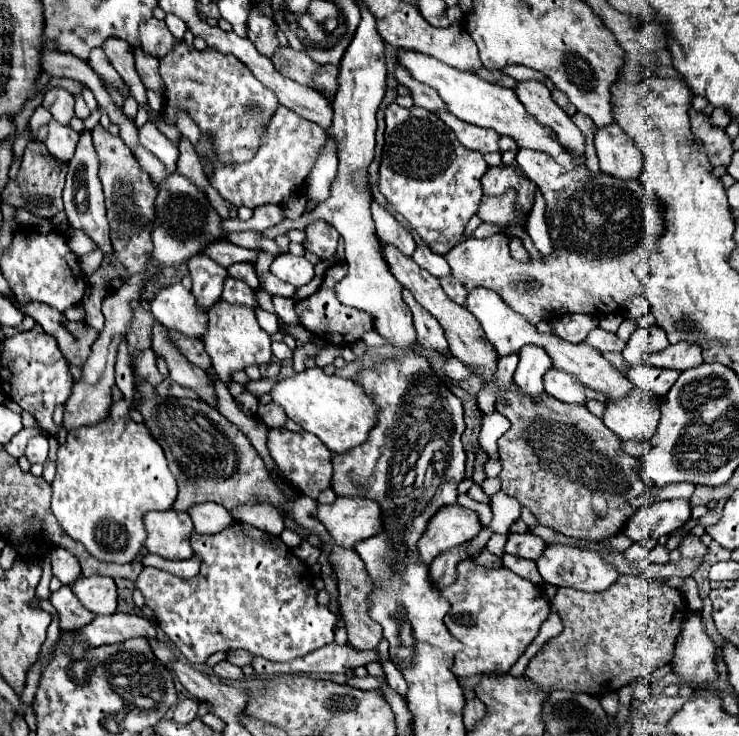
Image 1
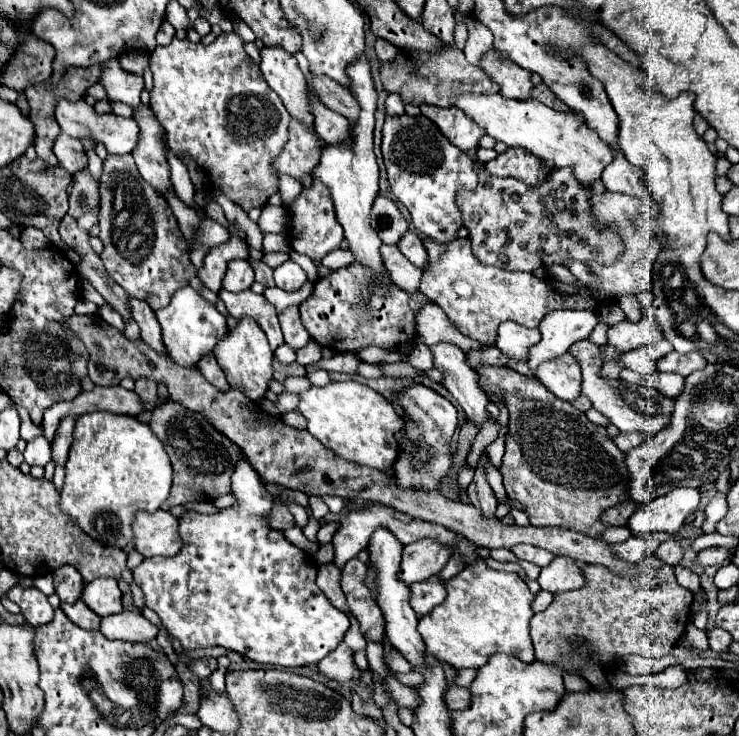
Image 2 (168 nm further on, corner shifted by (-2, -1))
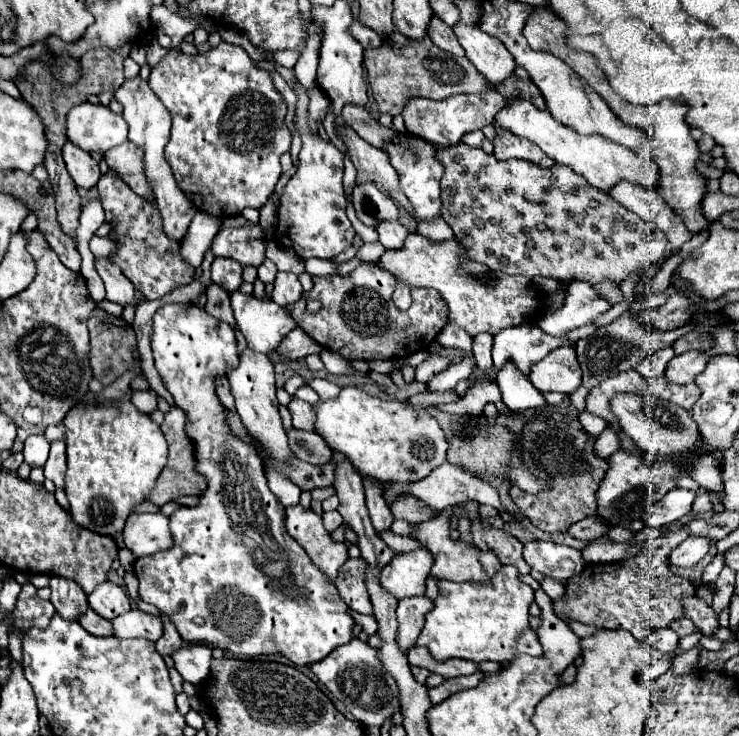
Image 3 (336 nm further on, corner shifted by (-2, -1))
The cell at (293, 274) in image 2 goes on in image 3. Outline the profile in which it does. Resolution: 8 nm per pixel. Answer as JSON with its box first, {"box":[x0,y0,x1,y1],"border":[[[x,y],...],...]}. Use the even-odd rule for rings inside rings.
{"box":[272,272,302,306],"border":[[[278,272],[274,280],[274,292],[272,300],[280,306],[294,304],[302,296],[302,286],[298,282],[298,276],[292,272]]]}

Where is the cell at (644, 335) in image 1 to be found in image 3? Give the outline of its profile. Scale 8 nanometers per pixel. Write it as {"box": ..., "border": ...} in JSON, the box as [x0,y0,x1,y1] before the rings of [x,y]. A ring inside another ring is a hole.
{"box":[636,348,674,378],"border":[[[666,348],[666,350],[658,350],[654,352],[652,356],[644,358],[642,362],[638,362],[636,370],[644,376],[644,378],[660,378],[664,376],[664,370],[666,370],[666,364],[674,358],[674,348]]]}

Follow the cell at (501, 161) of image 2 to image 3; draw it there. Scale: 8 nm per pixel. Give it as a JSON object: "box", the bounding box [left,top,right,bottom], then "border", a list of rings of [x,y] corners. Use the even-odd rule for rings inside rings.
{"box":[494,126,546,166],"border":[[[496,126],[496,130],[498,130],[498,138],[494,140],[494,156],[496,156],[498,160],[522,158],[522,160],[528,160],[528,162],[534,162],[534,164],[538,164],[538,166],[540,166],[540,162],[546,158],[546,154],[544,154],[544,152],[542,152],[538,146],[534,146],[530,140],[520,138],[520,136],[514,136],[514,134],[506,132],[506,130],[500,130],[498,126]]]}

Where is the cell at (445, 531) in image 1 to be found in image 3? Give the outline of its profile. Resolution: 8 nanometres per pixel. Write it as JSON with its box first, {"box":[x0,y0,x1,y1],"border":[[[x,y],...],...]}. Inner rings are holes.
{"box":[380,548,434,600],"border":[[[426,548],[396,554],[392,562],[382,568],[380,584],[398,600],[406,596],[420,596],[426,590],[426,578],[430,576],[432,564],[434,558]]]}

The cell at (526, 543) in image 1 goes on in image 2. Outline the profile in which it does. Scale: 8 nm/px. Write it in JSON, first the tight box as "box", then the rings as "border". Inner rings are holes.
{"box":[512,544,554,566],"border":[[[518,544],[512,548],[512,552],[520,558],[520,560],[528,560],[532,564],[538,564],[538,566],[548,566],[552,560],[554,560],[554,554],[544,550],[544,548],[538,548],[538,546],[530,546],[530,544]]]}

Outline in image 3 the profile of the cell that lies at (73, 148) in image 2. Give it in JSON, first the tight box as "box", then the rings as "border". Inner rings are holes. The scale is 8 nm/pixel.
{"box":[62,140,100,188],"border":[[[68,140],[62,150],[62,156],[64,156],[68,172],[70,172],[72,180],[76,182],[76,186],[92,188],[98,184],[100,168],[98,168],[98,162],[92,160],[92,156],[88,152],[84,152],[82,148],[78,148],[76,144],[72,144]]]}

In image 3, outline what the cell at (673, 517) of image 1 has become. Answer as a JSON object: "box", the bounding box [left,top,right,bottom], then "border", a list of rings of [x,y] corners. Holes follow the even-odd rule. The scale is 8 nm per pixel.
{"box":[641,488,696,528],"border":[[[674,488],[662,500],[646,506],[641,519],[645,526],[651,528],[666,526],[666,524],[686,516],[692,508],[694,498],[696,498],[696,492],[684,490],[684,488]]]}

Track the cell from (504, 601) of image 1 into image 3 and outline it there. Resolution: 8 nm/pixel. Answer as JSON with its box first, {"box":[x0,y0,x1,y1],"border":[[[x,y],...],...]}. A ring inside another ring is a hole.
{"box":[418,566,542,662],"border":[[[502,566],[500,576],[494,576],[490,584],[474,584],[474,582],[450,582],[440,580],[438,582],[438,598],[434,600],[434,610],[426,614],[426,624],[418,636],[418,646],[426,646],[430,654],[436,660],[448,660],[448,658],[462,658],[472,662],[508,662],[516,654],[530,654],[540,656],[542,646],[538,642],[538,636],[528,624],[528,606],[534,602],[534,590],[520,582],[518,570],[514,566]]]}

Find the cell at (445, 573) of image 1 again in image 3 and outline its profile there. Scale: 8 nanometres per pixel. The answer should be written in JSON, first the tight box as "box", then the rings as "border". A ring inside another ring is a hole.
{"box":[398,596,434,652],"border":[[[416,596],[416,598],[404,598],[398,602],[398,646],[408,652],[408,648],[416,642],[422,626],[424,616],[434,608],[434,600],[428,596]]]}

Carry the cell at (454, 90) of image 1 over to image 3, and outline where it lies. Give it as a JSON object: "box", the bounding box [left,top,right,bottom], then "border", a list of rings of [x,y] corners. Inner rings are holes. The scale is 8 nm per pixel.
{"box":[496,98,658,192],"border":[[[522,98],[508,102],[496,116],[496,124],[502,130],[508,130],[516,136],[522,136],[542,148],[556,164],[570,166],[578,174],[582,174],[590,186],[608,192],[616,182],[628,180],[628,182],[638,182],[642,188],[656,188],[658,184],[658,166],[652,160],[640,158],[636,152],[626,150],[620,144],[614,144],[606,140],[600,134],[578,134],[576,130],[570,130],[566,124],[558,122],[548,110],[538,110],[532,102],[526,102]]]}

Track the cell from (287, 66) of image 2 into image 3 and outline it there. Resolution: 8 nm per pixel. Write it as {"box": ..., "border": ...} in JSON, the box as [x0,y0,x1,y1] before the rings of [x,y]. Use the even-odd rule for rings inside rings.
{"box":[274,78,356,260],"border":[[[294,78],[292,90],[296,94],[296,126],[302,138],[302,150],[298,156],[298,170],[290,178],[280,196],[278,206],[278,226],[274,240],[278,246],[294,250],[300,258],[324,258],[332,260],[336,254],[344,252],[352,238],[356,236],[352,222],[346,216],[346,196],[342,188],[344,176],[344,154],[328,140],[322,140],[308,126],[308,90]]]}

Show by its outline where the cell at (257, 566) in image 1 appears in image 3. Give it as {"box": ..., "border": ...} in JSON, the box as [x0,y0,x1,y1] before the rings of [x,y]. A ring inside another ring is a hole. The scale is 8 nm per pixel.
{"box":[134,304,354,666],"border":[[[166,304],[154,314],[154,364],[176,406],[186,410],[186,432],[196,442],[198,470],[206,476],[208,488],[200,496],[198,506],[182,506],[170,516],[174,548],[138,558],[134,562],[134,574],[140,580],[140,598],[166,614],[186,644],[206,640],[234,656],[282,654],[294,666],[306,666],[350,642],[354,620],[338,590],[326,582],[306,550],[286,532],[282,504],[270,494],[262,456],[228,432],[224,406],[214,392],[214,376],[226,374],[238,364],[236,348],[238,342],[232,326],[196,304]]]}

